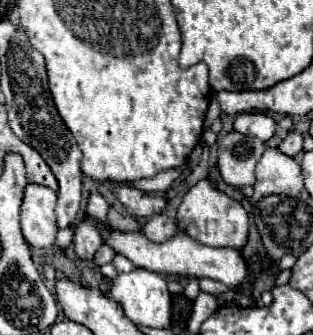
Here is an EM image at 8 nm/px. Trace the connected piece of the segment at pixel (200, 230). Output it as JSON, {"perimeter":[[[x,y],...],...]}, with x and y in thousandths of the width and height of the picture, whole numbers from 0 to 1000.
{"perimeter":[[[642,537],[629,555],[617,555],[597,573],[597,585],[585,591],[585,603],[565,627],[565,663],[572,663],[572,681],[597,704],[610,704],[617,716],[629,716],[636,728],[655,728],[655,734],[770,740],[789,722],[796,663],[789,663],[783,621],[764,603],[719,585],[712,573],[687,567],[668,549],[668,537]]]}

